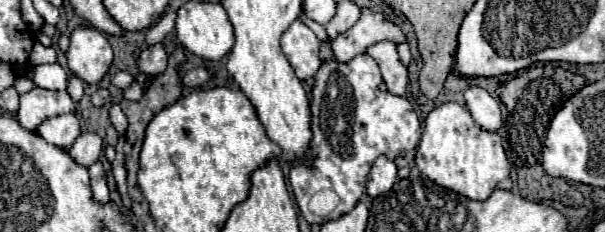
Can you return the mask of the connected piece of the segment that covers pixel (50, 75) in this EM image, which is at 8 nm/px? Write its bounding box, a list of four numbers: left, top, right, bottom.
[34,63,66,89]

